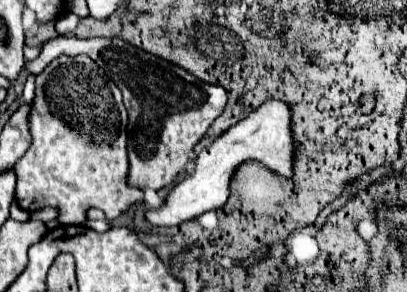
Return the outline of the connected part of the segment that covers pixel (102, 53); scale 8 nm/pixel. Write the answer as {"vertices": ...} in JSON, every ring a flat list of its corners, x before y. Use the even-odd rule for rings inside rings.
{"vertices":[[53,38,49,40,41,56,33,61,25,62,28,77,39,75,59,54,77,56,85,54,97,62,99,68,105,70,107,76,119,86,123,92,123,102,129,112,127,124,127,152,129,152,129,174,127,186,135,186,139,190,161,190,167,184,173,184,181,172,189,168,193,162,191,154,195,146,209,130,211,122,223,112,227,104,227,90,219,84,199,82,191,72,153,56,145,50,131,46,121,38]]}

